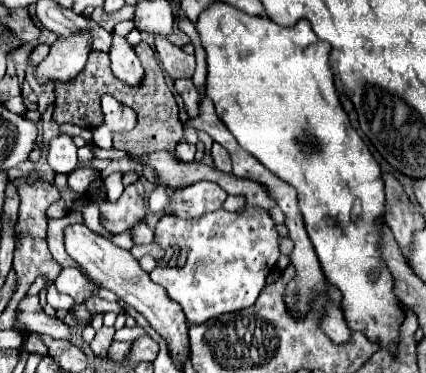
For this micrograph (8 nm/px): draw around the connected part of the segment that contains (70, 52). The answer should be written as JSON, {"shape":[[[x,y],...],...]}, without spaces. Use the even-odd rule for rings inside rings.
{"shape":[[[75,34],[75,38],[57,38],[47,58],[37,66],[39,84],[75,78],[87,62],[87,56],[91,52],[89,46],[89,34]]]}

